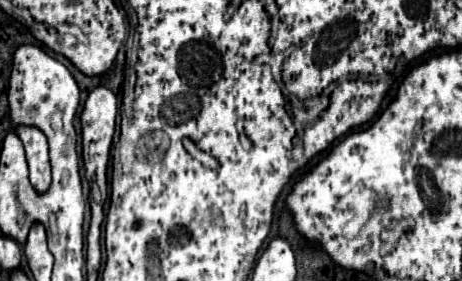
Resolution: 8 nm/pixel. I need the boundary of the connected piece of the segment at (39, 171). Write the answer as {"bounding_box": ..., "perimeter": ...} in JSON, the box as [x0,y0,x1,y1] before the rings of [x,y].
{"bounding_box":[17,126,51,192],"perimeter":[[[19,126],[17,134],[25,144],[31,184],[39,192],[47,192],[47,186],[50,186],[51,183],[47,138],[43,136],[41,130],[37,130],[33,126]]]}

